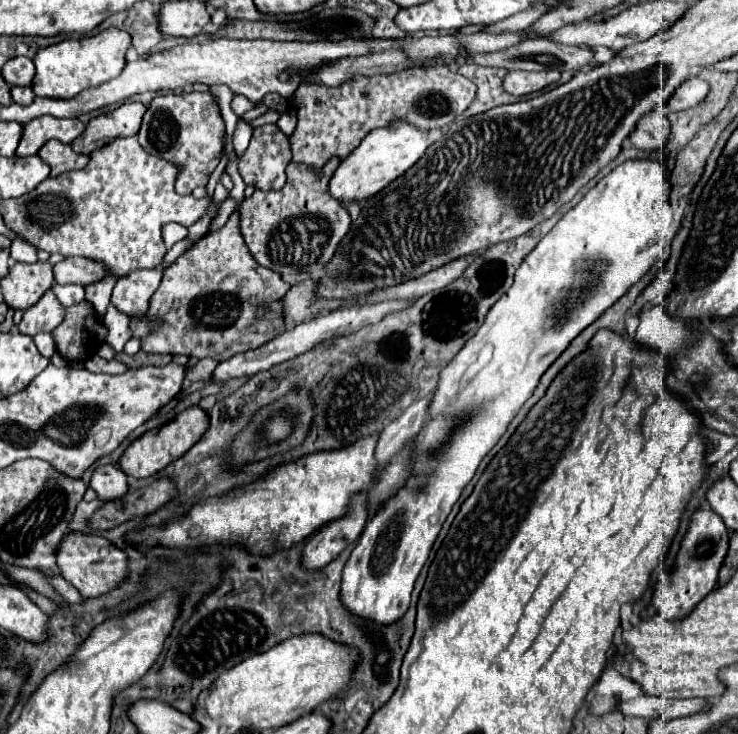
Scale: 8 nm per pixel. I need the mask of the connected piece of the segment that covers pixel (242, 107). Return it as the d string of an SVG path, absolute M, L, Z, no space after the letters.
M234 95L234 99L232 99L232 109L234 109L234 113L238 115L238 117L242 117L248 109L252 109L254 107L254 103L252 101L248 101L246 97L240 97L240 95Z

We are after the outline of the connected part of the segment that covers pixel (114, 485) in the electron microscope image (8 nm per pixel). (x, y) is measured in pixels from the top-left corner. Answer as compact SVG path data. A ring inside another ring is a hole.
M118 465L98 467L92 475L90 487L96 491L98 499L102 499L102 501L114 501L128 493L126 475L122 469L118 469Z

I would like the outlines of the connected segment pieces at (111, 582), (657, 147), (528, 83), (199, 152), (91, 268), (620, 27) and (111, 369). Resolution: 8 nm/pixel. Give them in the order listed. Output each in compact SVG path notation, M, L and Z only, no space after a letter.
M70 533L60 543L60 549L56 553L56 561L60 565L60 573L66 581L70 581L82 597L94 599L100 595L106 595L108 591L118 589L126 577L128 577L128 555L114 547L108 539L102 535L82 535L82 533Z
M654 109L642 117L634 133L630 135L630 141L636 149L642 151L662 151L668 143L668 137L670 137L670 121L662 111Z
M508 71L504 77L504 89L512 95L528 95L540 91L560 79L560 73L550 71Z
M196 91L178 93L178 95L174 95L174 93L170 93L170 95L156 95L152 99L152 103L148 105L148 109L146 109L144 119L142 119L142 127L138 131L140 145L148 153L152 153L156 157L162 157L162 159L168 159L168 161L176 163L176 167L180 169L180 173L176 177L176 191L180 195L190 195L196 187L204 187L208 183L210 173L220 163L224 135L226 135L226 125L224 125L224 119L220 117L220 109L218 109L214 97L210 93L196 93Z
M68 257L66 261L54 265L54 279L60 285L66 283L90 285L104 279L104 265L100 265L100 261L84 257Z
M648 1L648 3L640 3L636 7L630 7L626 11L622 11L618 17L612 17L608 21L582 21L580 25L566 25L554 33L550 33L548 37L552 37L554 41L566 43L566 45L578 45L578 47L598 47L598 45L606 45L610 49L614 49L616 53L622 51L624 47L638 43L638 41L646 41L650 39L654 33L668 29L674 21L678 21L678 17L682 17L682 13L686 13L686 5L680 3L670 3L670 1Z
M98 355L88 357L88 361L84 361L84 367L88 371L94 371L94 373L124 373L126 371L126 365L124 363L106 361L106 359L98 357Z

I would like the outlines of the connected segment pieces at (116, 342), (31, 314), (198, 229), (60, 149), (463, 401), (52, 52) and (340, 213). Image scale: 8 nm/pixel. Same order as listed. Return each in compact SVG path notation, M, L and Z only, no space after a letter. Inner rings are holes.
M108 307L108 313L104 317L104 327L108 329L106 333L106 339L104 343L108 343L116 353L120 353L126 345L126 341L132 337L132 331L130 331L130 319L120 313L116 307Z
M48 289L34 307L24 311L18 331L30 337L38 333L52 333L62 321L64 321L64 307L60 305L52 289Z
M211 200L206 215L202 217L202 219L199 219L196 223L194 223L194 225L189 227L188 229L189 231L187 235L189 239L197 241L207 232L215 209L216 209L216 204L213 200Z
M48 141L38 151L38 155L42 161L46 161L50 165L50 169L52 169L50 177L58 177L72 169L82 169L88 163L88 155L78 155L72 151L70 145L64 145L60 141Z
M658 159L626 161L626 163L622 163L620 167L616 167L610 175L606 175L594 189L590 189L590 191L584 195L584 199L582 199L574 209L570 209L570 211L554 225L554 229L552 229L552 231L534 247L534 251L522 261L522 265L520 265L518 271L516 271L514 285L494 303L494 307L488 311L486 321L484 321L484 325L478 329L478 333L476 333L472 339L468 339L468 343L460 349L460 353L442 369L438 389L436 389L436 393L434 393L434 397L432 397L432 403L430 403L430 417L436 417L436 415L440 415L440 413L446 413L446 415L450 415L450 417L460 417L460 415L466 413L466 415L468 415L468 421L466 421L466 425L462 425L462 427L452 435L452 441L444 447L444 451L438 453L438 457L440 457L438 461L434 461L434 455L432 455L432 459L428 459L428 455L426 455L426 457L418 457L418 461L416 461L416 473L412 473L412 477L408 479L408 485L406 485L404 489L400 489L400 493L398 493L392 501L386 501L384 509L378 509L376 515L372 515L372 519L366 523L366 527L364 527L364 531L362 531L362 535L360 535L360 541L356 543L356 547L354 547L354 551L352 551L352 555L350 555L350 559L348 559L346 565L344 565L342 589L340 589L340 603L342 603L354 617L360 617L360 619L366 619L366 621L372 621L372 623L378 623L378 625L392 625L392 623L396 623L396 621L400 621L400 619L404 617L404 613L408 611L408 605L410 605L410 593L412 593L412 589L414 589L414 583L416 583L416 579L418 579L418 575L420 575L420 571L422 571L422 567L424 567L424 563L426 563L426 559L428 559L428 555L430 555L430 549L432 549L432 545L434 545L434 541L436 541L436 537L438 537L438 533L440 533L440 529L442 529L446 517L450 515L454 503L456 503L458 497L462 495L462 489L464 489L464 487L470 483L470 479L474 477L474 473L476 473L480 461L488 455L488 451L490 451L490 449L498 443L498 439L506 433L508 423L516 417L516 413L520 411L520 407L522 407L522 405L528 401L528 397L534 393L534 389L536 389L536 385L540 383L540 377L544 375L544 371L566 351L566 347L572 343L574 337L578 337L578 335L580 335L588 325L592 325L610 305L614 305L620 297L624 297L624 295L628 293L628 289L630 289L632 285L636 285L636 283L642 279L642 275L656 263L658 255L666 249L666 245L668 245L668 231L670 231L670 225L672 225L672 209L670 209L670 203L668 203L668 195L670 195L670 185L668 185L668 183L670 183L670 179L668 179L668 173L666 173L666 161L658 161ZM486 343L492 343L492 345L494 345L492 359L488 361L486 367L482 367L482 369L474 375L474 379L470 379L470 381L466 383L466 387L462 387L462 377L464 377L466 369L478 359L478 353L480 353L480 349L482 349Z
M116 27L104 29L92 37L84 39L66 39L50 47L38 49L34 57L36 75L32 81L32 89L38 97L54 97L54 99L72 99L80 91L98 87L114 77L118 77L124 69L124 55L130 47L130 35Z
M332 157L324 169L308 169L292 161L286 169L286 185L280 191L256 189L252 197L240 205L240 229L252 257L262 265L280 275L310 273L312 277L322 275L324 265L332 259L340 239L350 227L350 215L342 201L336 201L328 193L328 181L340 157Z

